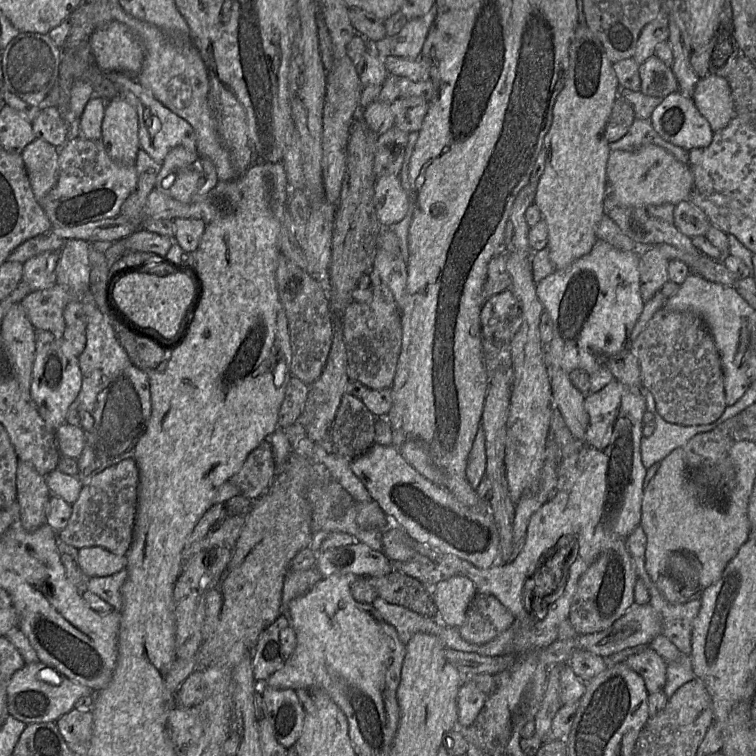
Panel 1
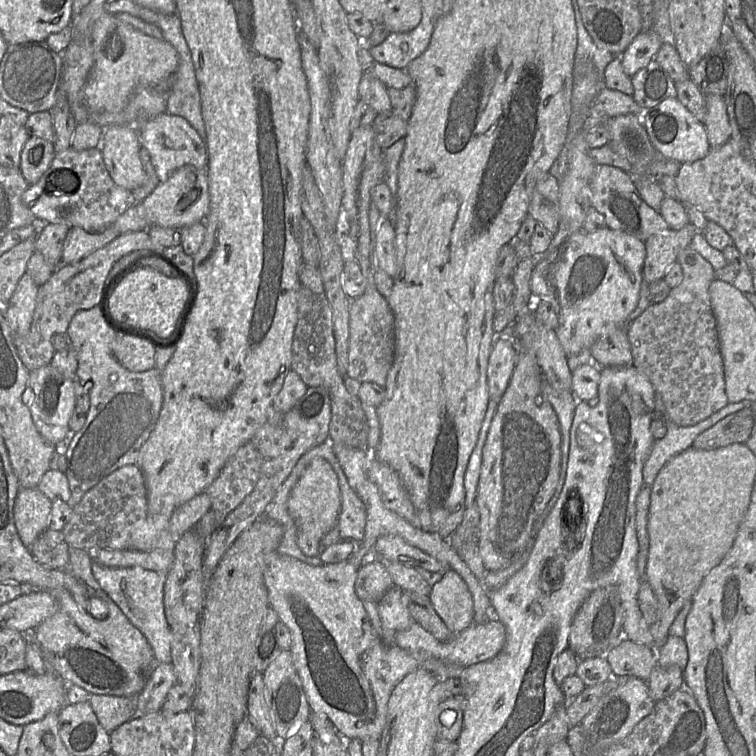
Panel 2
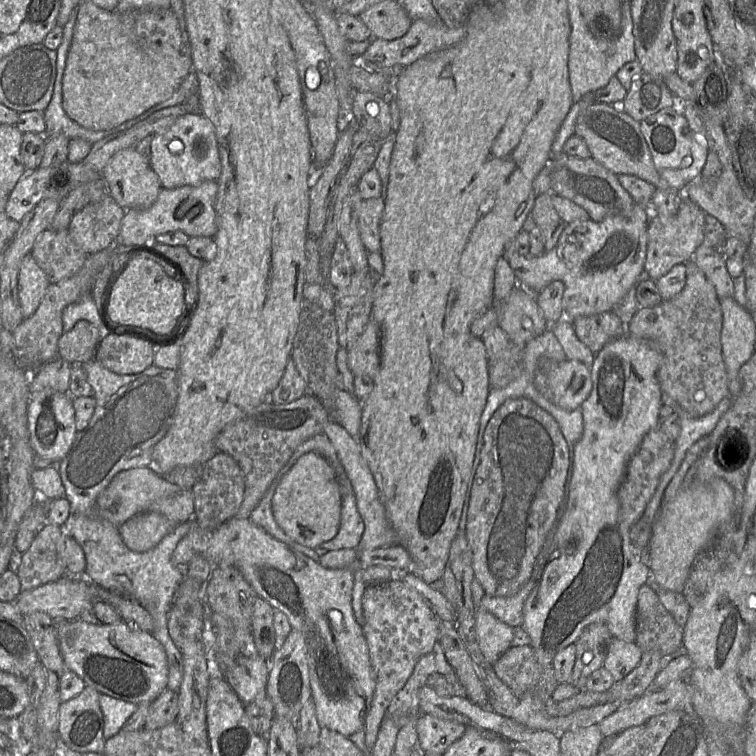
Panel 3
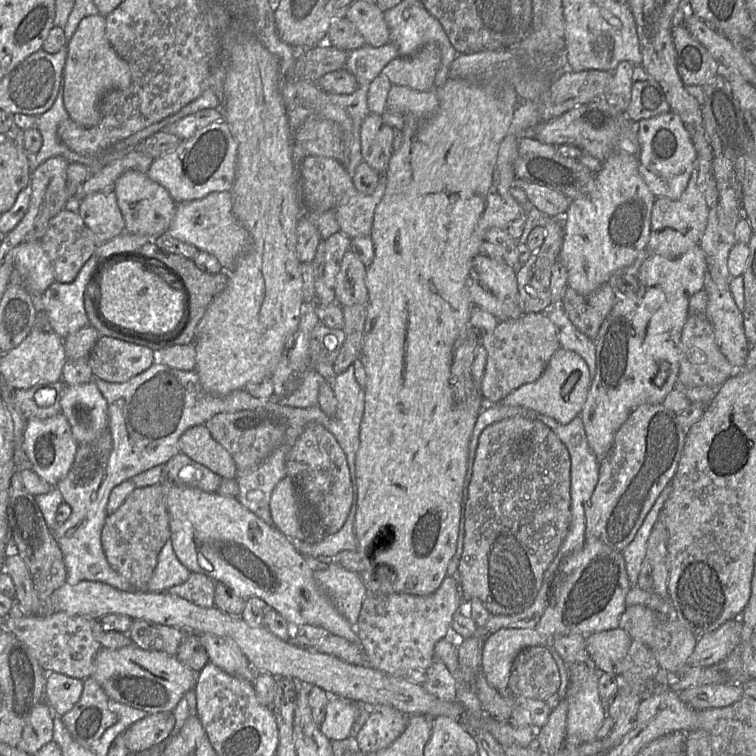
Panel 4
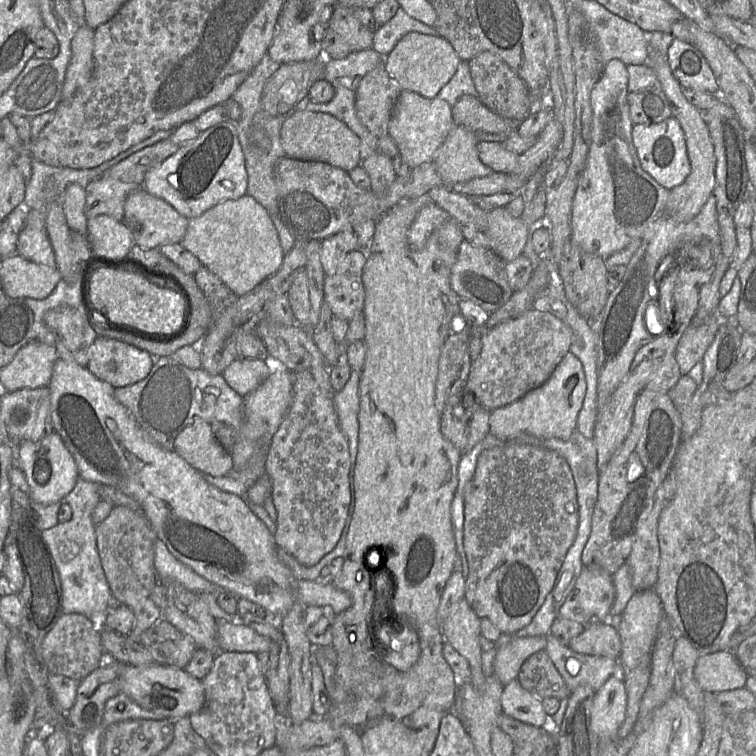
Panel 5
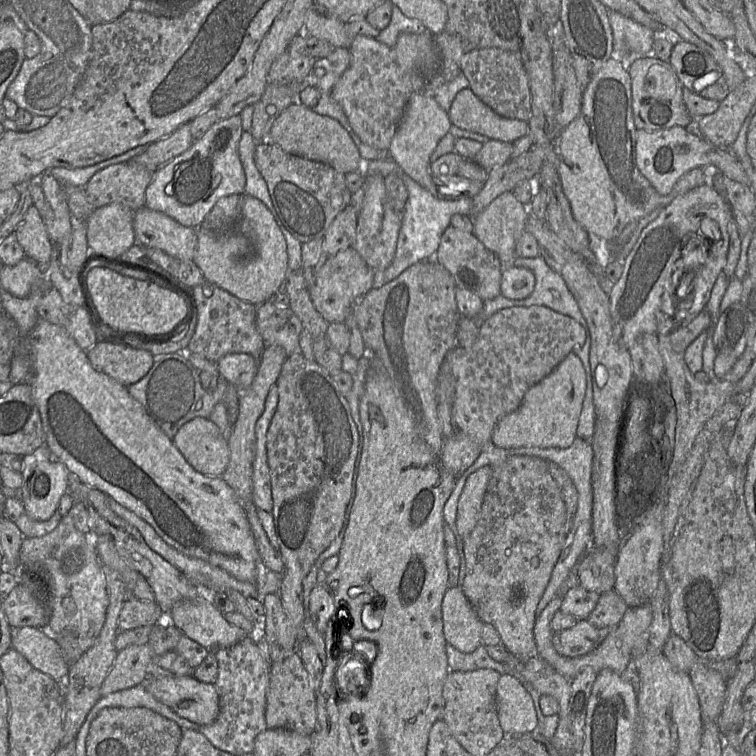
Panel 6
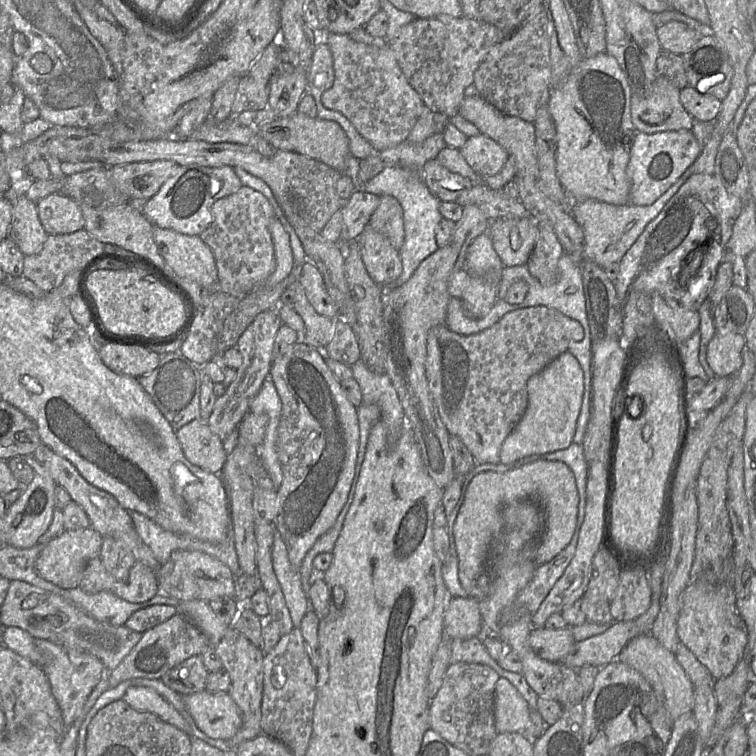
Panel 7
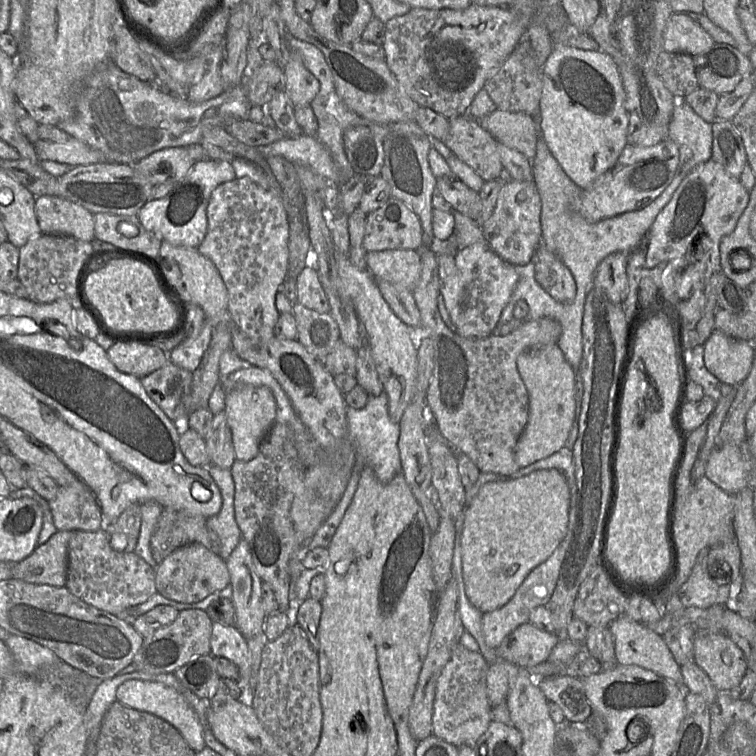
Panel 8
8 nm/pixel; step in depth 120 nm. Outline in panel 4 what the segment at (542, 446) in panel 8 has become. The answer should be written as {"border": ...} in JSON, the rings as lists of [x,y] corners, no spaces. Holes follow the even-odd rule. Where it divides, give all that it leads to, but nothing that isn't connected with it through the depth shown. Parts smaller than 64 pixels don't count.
{"border":[[[559,348],[551,357],[543,374],[536,381],[515,389],[500,403],[525,407],[551,417],[561,424],[568,424],[576,416],[581,415],[590,385],[591,377],[585,360],[574,351]]]}

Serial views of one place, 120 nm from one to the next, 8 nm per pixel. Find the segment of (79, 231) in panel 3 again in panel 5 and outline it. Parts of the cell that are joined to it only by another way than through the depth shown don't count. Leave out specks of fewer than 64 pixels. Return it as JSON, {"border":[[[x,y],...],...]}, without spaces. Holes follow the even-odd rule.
{"border":[[[104,176],[93,179],[85,186],[86,204],[84,211],[87,219],[105,214],[122,221],[127,196],[140,187],[142,184],[123,182]]]}

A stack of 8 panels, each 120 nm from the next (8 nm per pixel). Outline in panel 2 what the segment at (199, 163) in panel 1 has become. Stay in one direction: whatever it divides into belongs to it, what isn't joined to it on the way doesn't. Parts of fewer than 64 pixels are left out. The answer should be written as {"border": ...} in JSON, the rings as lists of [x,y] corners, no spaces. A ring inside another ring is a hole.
{"border":[[[184,165],[172,172],[165,182],[159,183],[141,203],[146,210],[149,227],[181,229],[196,222],[204,222],[210,203],[207,171]]]}

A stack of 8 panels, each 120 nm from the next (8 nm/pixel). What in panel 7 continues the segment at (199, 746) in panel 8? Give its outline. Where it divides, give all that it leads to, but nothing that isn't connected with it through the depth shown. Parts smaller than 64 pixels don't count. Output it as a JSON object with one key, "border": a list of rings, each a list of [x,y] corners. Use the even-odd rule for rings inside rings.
{"border":[[[129,687],[122,699],[133,709],[151,712],[163,721],[174,725],[189,735],[191,734],[189,725],[183,716],[153,688]]]}

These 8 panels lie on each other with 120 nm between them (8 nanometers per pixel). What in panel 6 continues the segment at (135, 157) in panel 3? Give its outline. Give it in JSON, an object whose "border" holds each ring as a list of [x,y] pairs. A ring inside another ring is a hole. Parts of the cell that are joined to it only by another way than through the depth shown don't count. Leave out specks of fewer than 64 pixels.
{"border":[[[145,206],[134,211],[133,229],[136,243],[153,247],[178,259],[193,260],[197,233],[170,216]]]}

